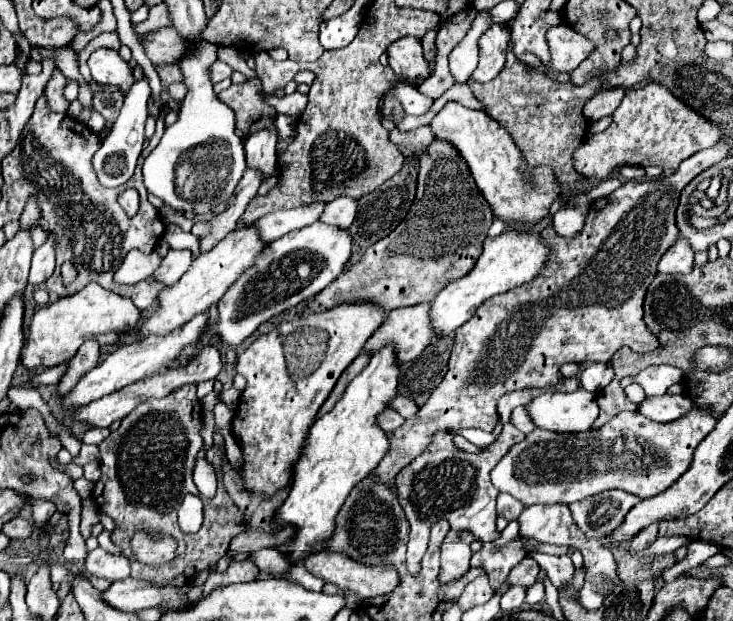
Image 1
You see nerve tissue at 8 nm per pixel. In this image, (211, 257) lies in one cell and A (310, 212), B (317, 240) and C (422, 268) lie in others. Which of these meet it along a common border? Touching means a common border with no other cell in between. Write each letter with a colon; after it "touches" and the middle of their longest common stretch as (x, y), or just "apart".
A: touches (258, 234)
B: touches (241, 273)
C: apart

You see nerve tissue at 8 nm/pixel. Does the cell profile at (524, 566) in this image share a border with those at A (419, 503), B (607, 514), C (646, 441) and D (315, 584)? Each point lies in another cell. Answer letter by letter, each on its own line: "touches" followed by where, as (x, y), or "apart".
A: touches (514, 566)
B: apart
C: apart
D: apart

